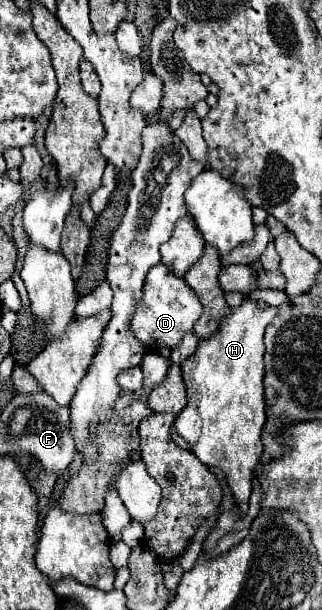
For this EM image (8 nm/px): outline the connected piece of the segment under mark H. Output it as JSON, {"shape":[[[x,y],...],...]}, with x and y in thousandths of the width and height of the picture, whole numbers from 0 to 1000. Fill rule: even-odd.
{"shape":[[[755,492],[742,505],[724,505],[717,515],[686,525],[686,538],[655,554],[618,557],[612,577],[562,597],[581,633],[581,666],[543,689],[550,711],[637,764],[699,774],[748,843],[767,839],[786,803],[786,770],[817,744],[817,548],[854,515],[860,505],[804,505],[786,492]]]}

